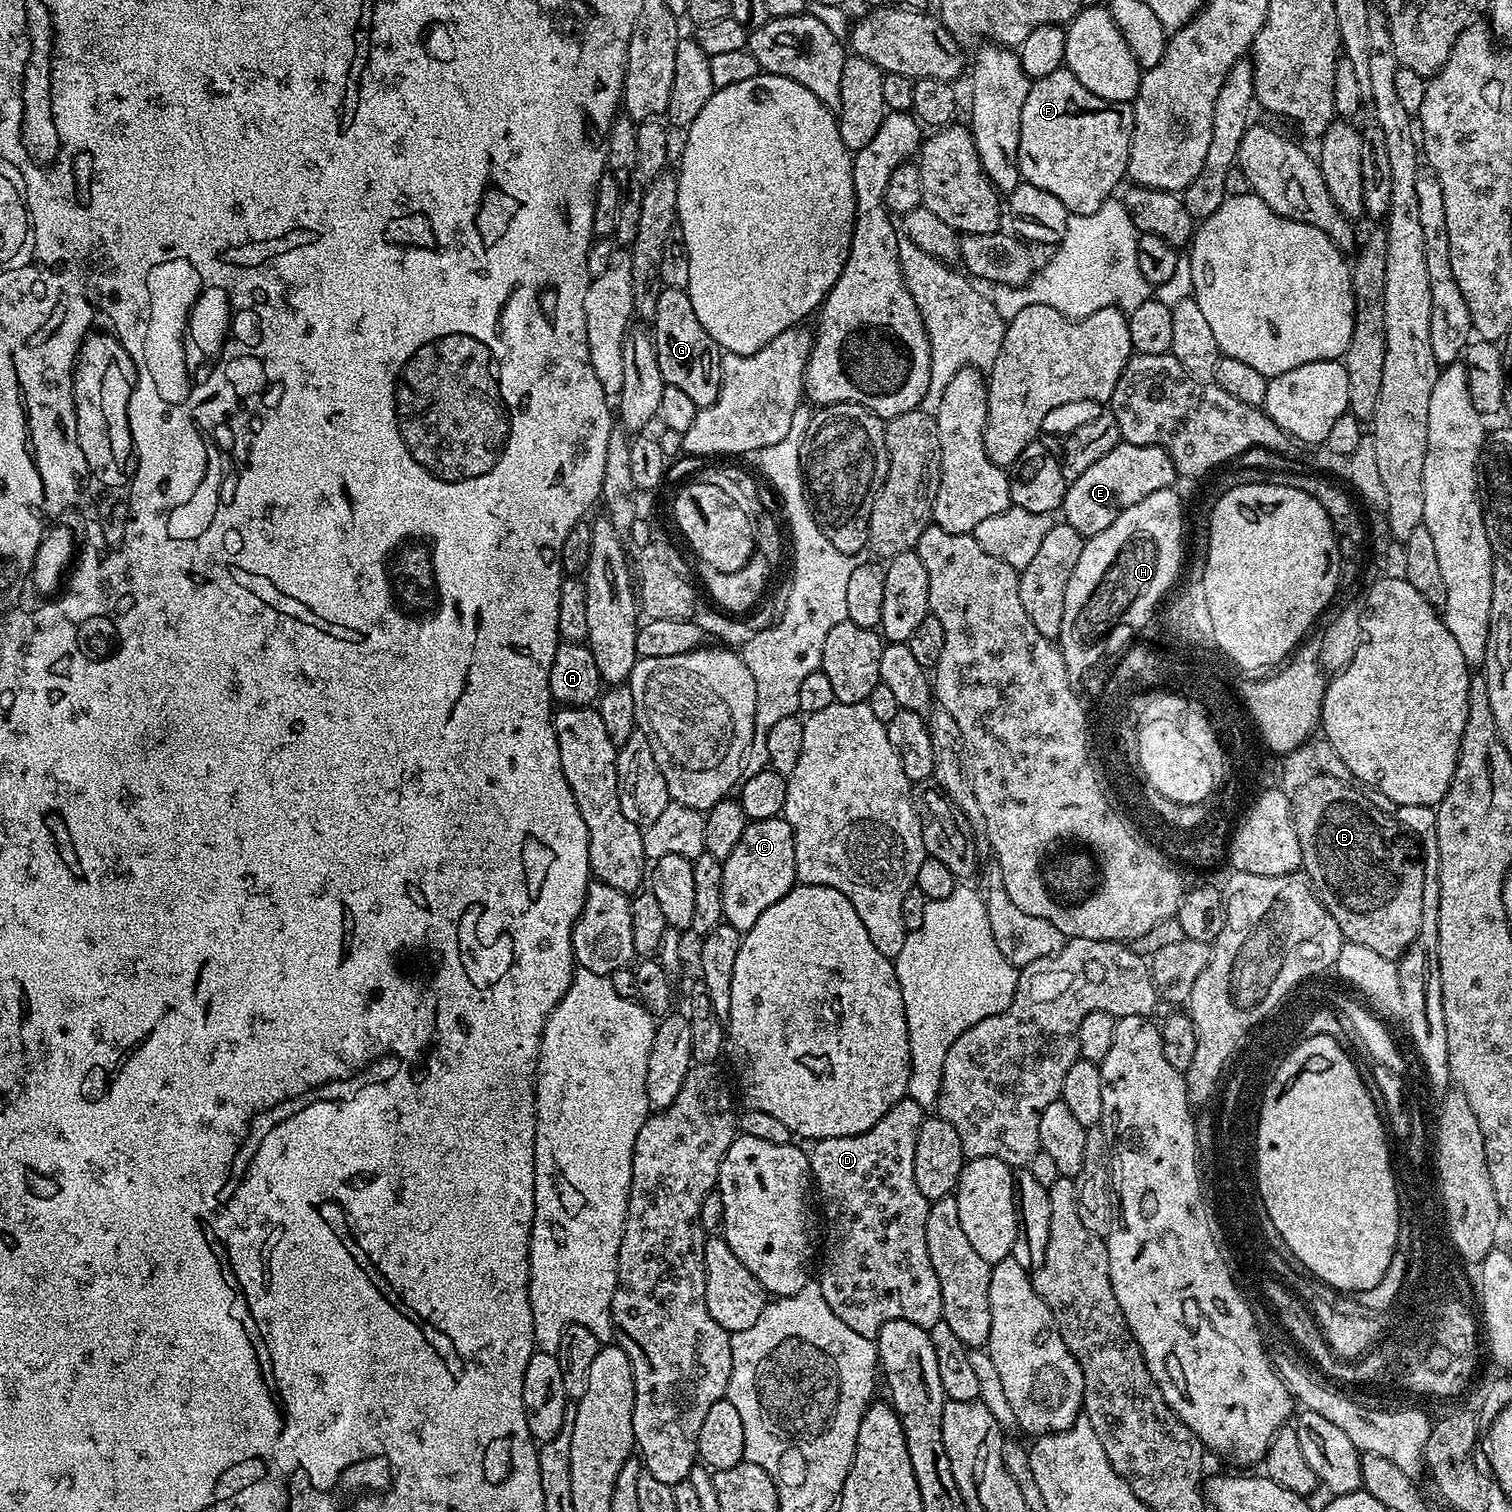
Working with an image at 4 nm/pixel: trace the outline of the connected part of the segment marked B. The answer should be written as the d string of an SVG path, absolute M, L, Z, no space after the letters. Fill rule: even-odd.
M1315 774L1309 789L1300 794L1302 802L1297 803L1293 824L1294 830L1298 834L1298 846L1302 846L1302 868L1313 889L1318 893L1320 900L1327 906L1330 915L1338 922L1341 937L1347 943L1366 946L1368 949L1382 954L1382 958L1399 961L1406 949L1414 942L1414 938L1422 926L1422 886L1424 885L1422 853L1417 841L1409 833L1403 831L1392 816L1382 814L1382 810L1374 810L1374 806L1369 802L1367 795L1359 787L1356 787L1357 789L1352 787L1353 785L1349 782L1338 782L1338 778Z

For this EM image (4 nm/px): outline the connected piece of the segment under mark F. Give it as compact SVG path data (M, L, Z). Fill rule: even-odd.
M1061 66L1054 74L1046 74L1046 78L1032 81L1030 94L1026 94L1026 106L1022 106L1022 126L1018 138L1018 166L1021 177L1027 183L1038 186L1038 190L1046 190L1046 194L1054 194L1062 206L1073 216L1089 216L1094 214L1107 200L1113 199L1120 179L1125 179L1128 171L1128 155L1134 130L1134 114L1131 103L1110 102L1106 98L1098 98L1098 94L1090 94L1078 78Z

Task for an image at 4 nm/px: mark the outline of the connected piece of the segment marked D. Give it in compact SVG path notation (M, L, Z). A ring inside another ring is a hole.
M905 1098L890 1106L868 1132L818 1140L810 1157L814 1188L824 1199L824 1216L828 1219L824 1261L818 1277L822 1298L826 1298L826 1306L850 1330L867 1340L875 1341L886 1322L905 1320L930 1330L942 1318L942 1290L934 1266L930 1266L930 1250L926 1250L926 1214L930 1202L918 1190L918 1182L914 1182L914 1150L918 1146L918 1130L925 1119L925 1108Z

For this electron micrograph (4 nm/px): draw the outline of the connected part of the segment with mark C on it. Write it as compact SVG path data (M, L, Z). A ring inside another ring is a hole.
M783 815L761 820L749 820L746 830L742 830L742 838L738 838L738 846L724 861L722 870L722 910L724 920L734 926L741 934L748 932L754 922L778 898L785 896L791 888L795 888L796 863L794 862L794 830Z

